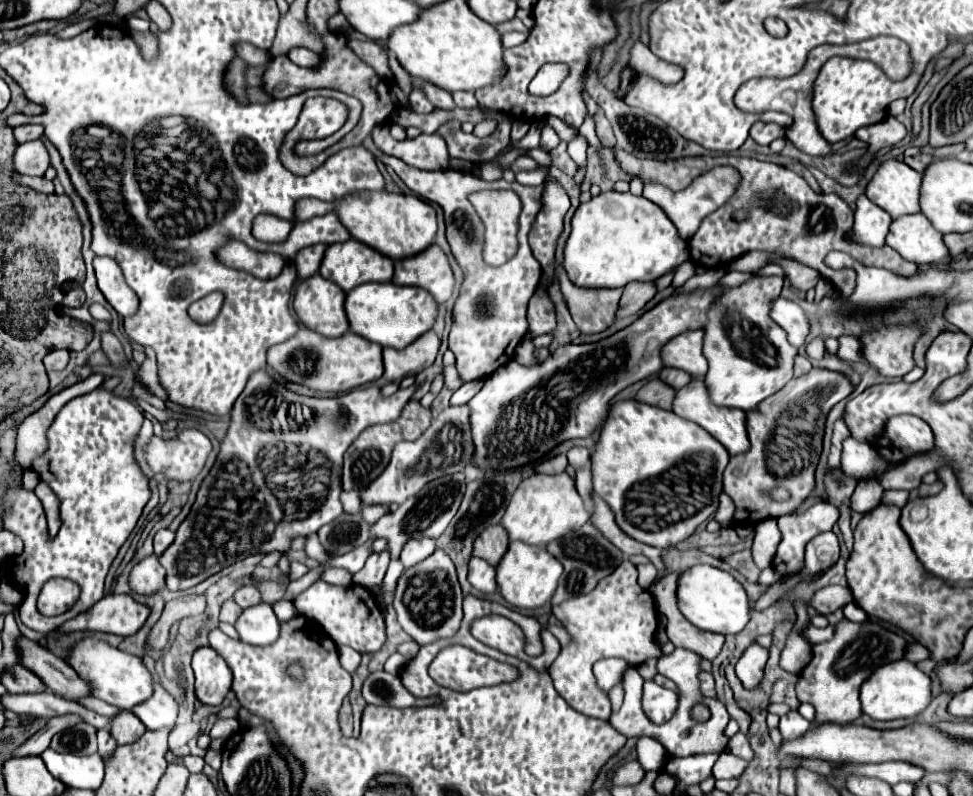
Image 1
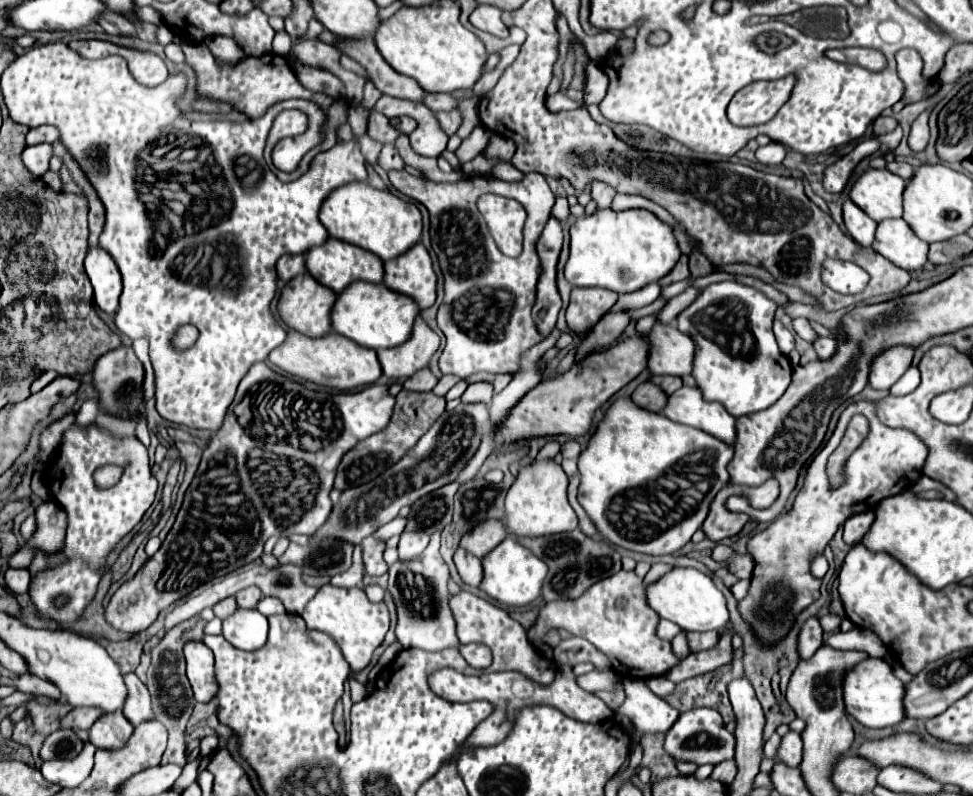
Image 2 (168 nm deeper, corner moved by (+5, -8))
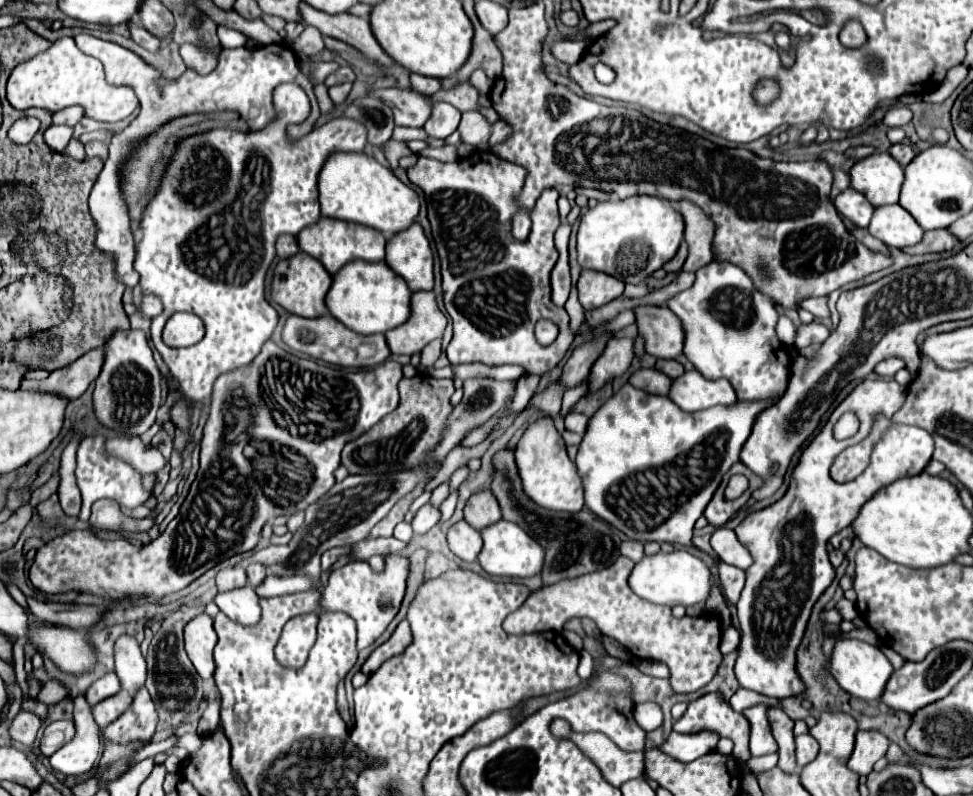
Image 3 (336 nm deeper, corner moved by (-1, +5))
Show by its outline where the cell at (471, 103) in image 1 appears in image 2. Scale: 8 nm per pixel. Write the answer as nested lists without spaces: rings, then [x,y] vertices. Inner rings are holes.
[[[426,94],[426,98],[422,102],[424,102],[424,106],[428,106],[434,112],[454,110],[458,106],[458,102],[450,94]]]

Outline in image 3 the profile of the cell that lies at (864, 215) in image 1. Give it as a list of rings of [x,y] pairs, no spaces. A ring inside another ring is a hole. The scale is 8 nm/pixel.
[[[854,189],[842,191],[842,193],[836,197],[834,205],[836,205],[836,209],[838,209],[846,219],[850,219],[856,227],[868,227],[872,215],[874,215],[874,207],[870,205],[870,201],[868,201],[862,193],[858,193],[858,191],[854,191]]]

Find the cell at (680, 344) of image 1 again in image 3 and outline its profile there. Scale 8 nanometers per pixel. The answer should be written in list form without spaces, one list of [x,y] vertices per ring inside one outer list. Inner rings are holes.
[[[636,307],[638,331],[646,339],[646,353],[656,359],[676,359],[684,349],[682,321],[668,307]]]

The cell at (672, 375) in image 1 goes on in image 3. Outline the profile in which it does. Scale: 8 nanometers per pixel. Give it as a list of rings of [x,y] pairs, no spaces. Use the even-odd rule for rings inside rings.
[[[658,359],[656,361],[656,369],[666,373],[672,379],[676,379],[676,377],[680,377],[684,373],[684,367],[678,361],[666,361],[666,359]]]

